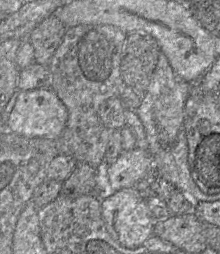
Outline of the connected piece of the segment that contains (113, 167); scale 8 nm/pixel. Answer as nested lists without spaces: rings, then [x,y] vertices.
[[[136,147],[123,151],[118,159],[106,165],[106,176],[111,187],[117,192],[125,188],[134,188],[154,170],[154,157],[148,151]]]

